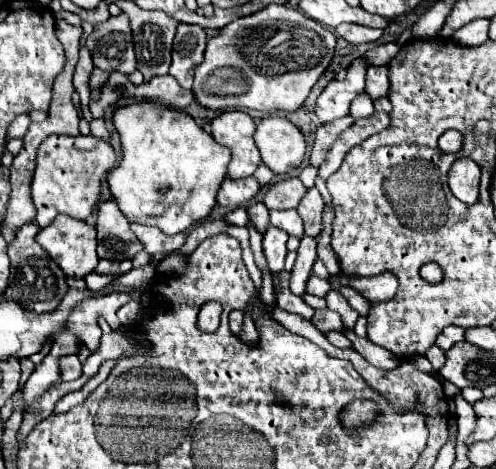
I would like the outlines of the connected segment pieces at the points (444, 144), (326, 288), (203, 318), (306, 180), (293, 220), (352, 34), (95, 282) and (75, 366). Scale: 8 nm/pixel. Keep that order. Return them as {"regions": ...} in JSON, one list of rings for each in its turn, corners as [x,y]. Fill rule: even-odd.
{"regions":[[[[448,130],[440,136],[438,144],[440,144],[440,150],[442,152],[460,152],[462,148],[462,134],[458,130]]],[[[312,276],[310,280],[308,280],[308,294],[312,294],[312,296],[320,296],[320,298],[324,298],[328,292],[332,290],[332,284],[328,282],[328,280],[322,280],[322,278],[318,278],[318,276]]],[[[207,302],[202,305],[200,316],[198,316],[198,326],[200,326],[200,330],[212,332],[214,328],[218,328],[221,313],[222,306],[216,302]]],[[[308,164],[302,172],[300,172],[300,180],[302,180],[302,184],[306,186],[306,188],[312,188],[314,186],[314,178],[316,178],[316,174],[318,174],[318,168],[316,166],[312,166],[312,164]]],[[[270,210],[270,222],[282,230],[286,230],[290,236],[304,236],[302,218],[296,210]]],[[[340,24],[338,28],[334,28],[334,32],[344,40],[348,40],[350,44],[368,44],[368,42],[376,42],[382,36],[382,30],[366,28],[360,24]]],[[[90,272],[84,280],[88,284],[88,290],[100,290],[100,288],[108,286],[112,280],[116,280],[116,276],[100,276],[96,272]]],[[[68,354],[66,358],[62,358],[62,380],[76,380],[82,374],[82,364],[76,358],[76,354]]]]}

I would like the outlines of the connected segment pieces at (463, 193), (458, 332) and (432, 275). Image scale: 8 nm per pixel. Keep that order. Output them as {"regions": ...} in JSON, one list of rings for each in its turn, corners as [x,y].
{"regions":[[[[458,158],[448,172],[448,186],[460,202],[468,206],[478,202],[480,166],[472,158]]],[[[446,326],[446,328],[440,332],[436,344],[440,344],[440,348],[446,352],[446,350],[450,350],[456,342],[460,342],[462,338],[464,338],[464,328],[460,328],[460,326]]],[[[430,262],[430,264],[424,264],[424,266],[420,268],[420,276],[422,276],[426,282],[430,282],[430,284],[438,284],[438,282],[444,278],[444,272],[442,272],[442,268],[440,268],[438,264]]]]}

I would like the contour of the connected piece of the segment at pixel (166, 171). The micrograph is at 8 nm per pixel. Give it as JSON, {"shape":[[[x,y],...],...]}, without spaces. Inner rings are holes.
{"shape":[[[138,102],[116,108],[112,122],[120,134],[122,158],[108,172],[106,180],[120,212],[128,218],[128,222],[156,226],[166,234],[178,234],[190,230],[198,220],[210,214],[230,162],[230,150],[226,146],[218,144],[210,134],[206,134],[190,114],[158,102]]]}

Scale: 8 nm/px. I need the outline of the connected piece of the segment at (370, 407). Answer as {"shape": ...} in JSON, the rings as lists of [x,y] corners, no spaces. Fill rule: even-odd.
{"shape":[[[354,400],[346,410],[340,412],[340,418],[348,428],[354,428],[360,424],[372,424],[378,418],[376,404],[370,400]]]}

